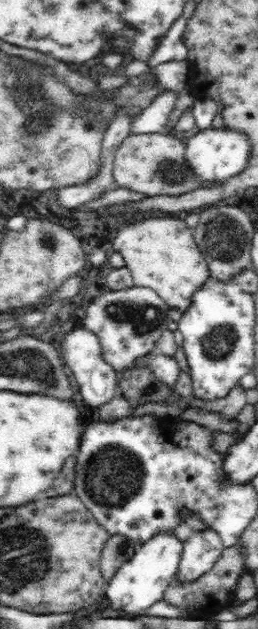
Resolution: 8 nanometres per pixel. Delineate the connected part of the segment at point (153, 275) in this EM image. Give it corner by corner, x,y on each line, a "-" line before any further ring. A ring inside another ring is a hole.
176,216
148,218
136,224
122,226
114,238
114,250
125,260
134,286
154,290
170,309
184,313
192,306
192,296
212,279
210,269
192,228

